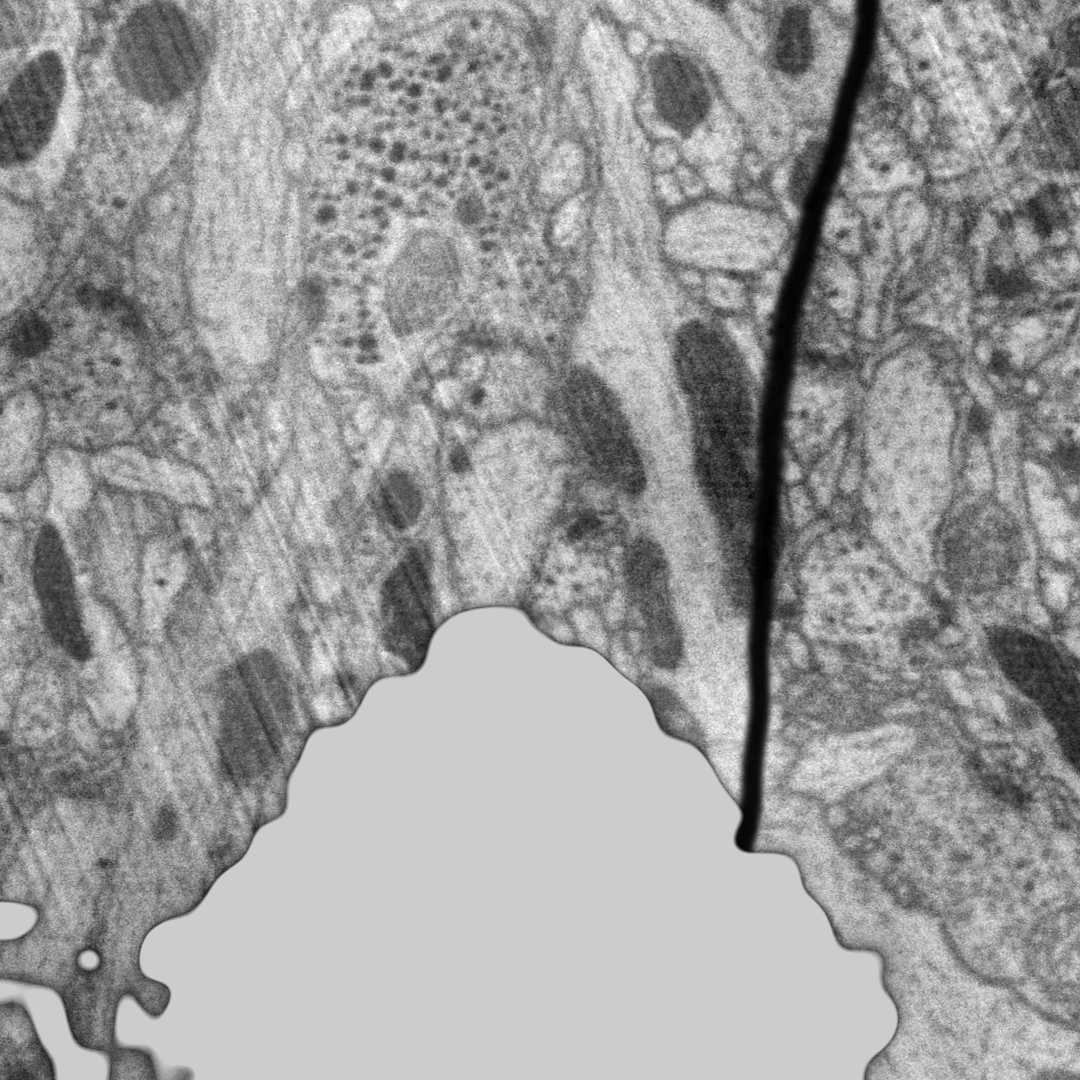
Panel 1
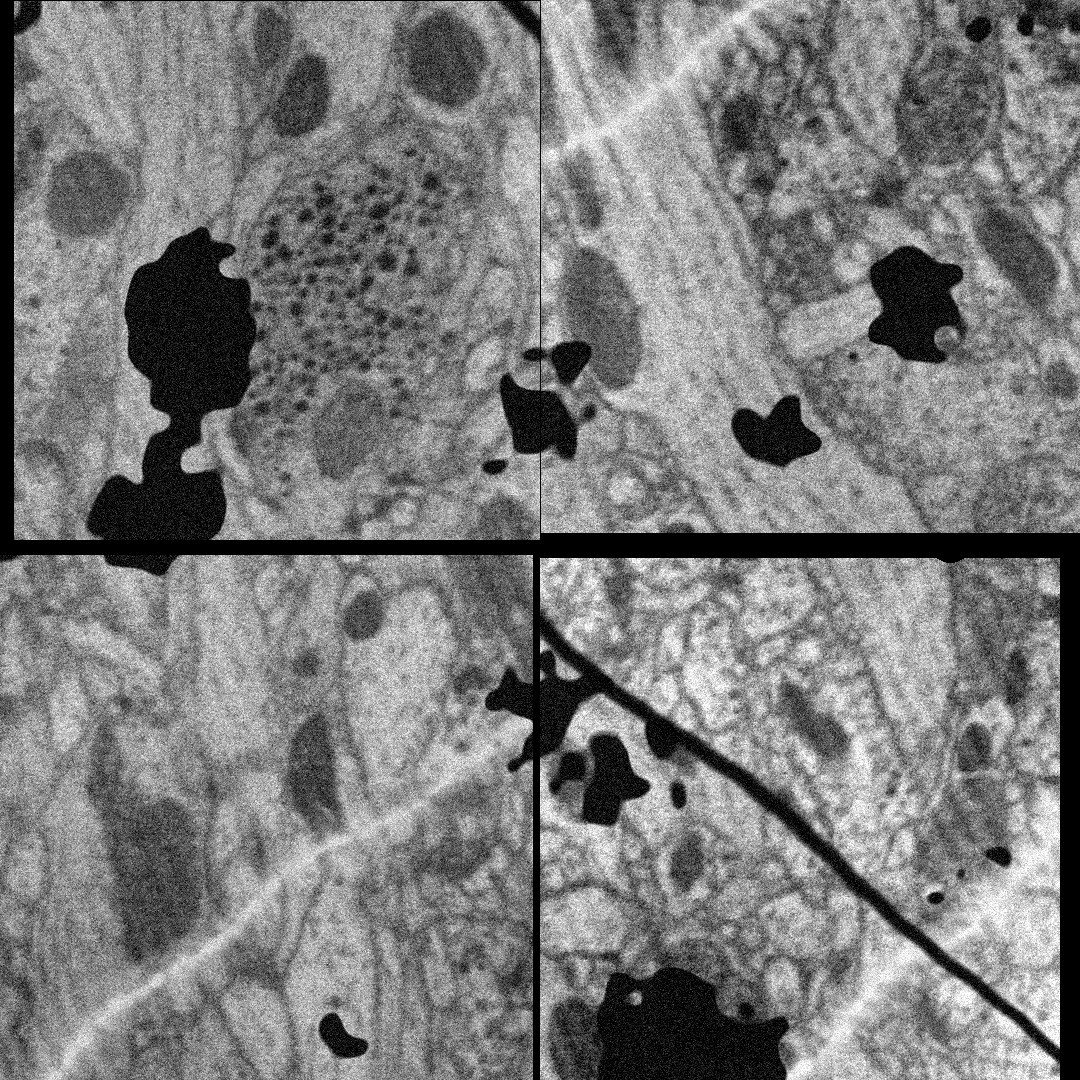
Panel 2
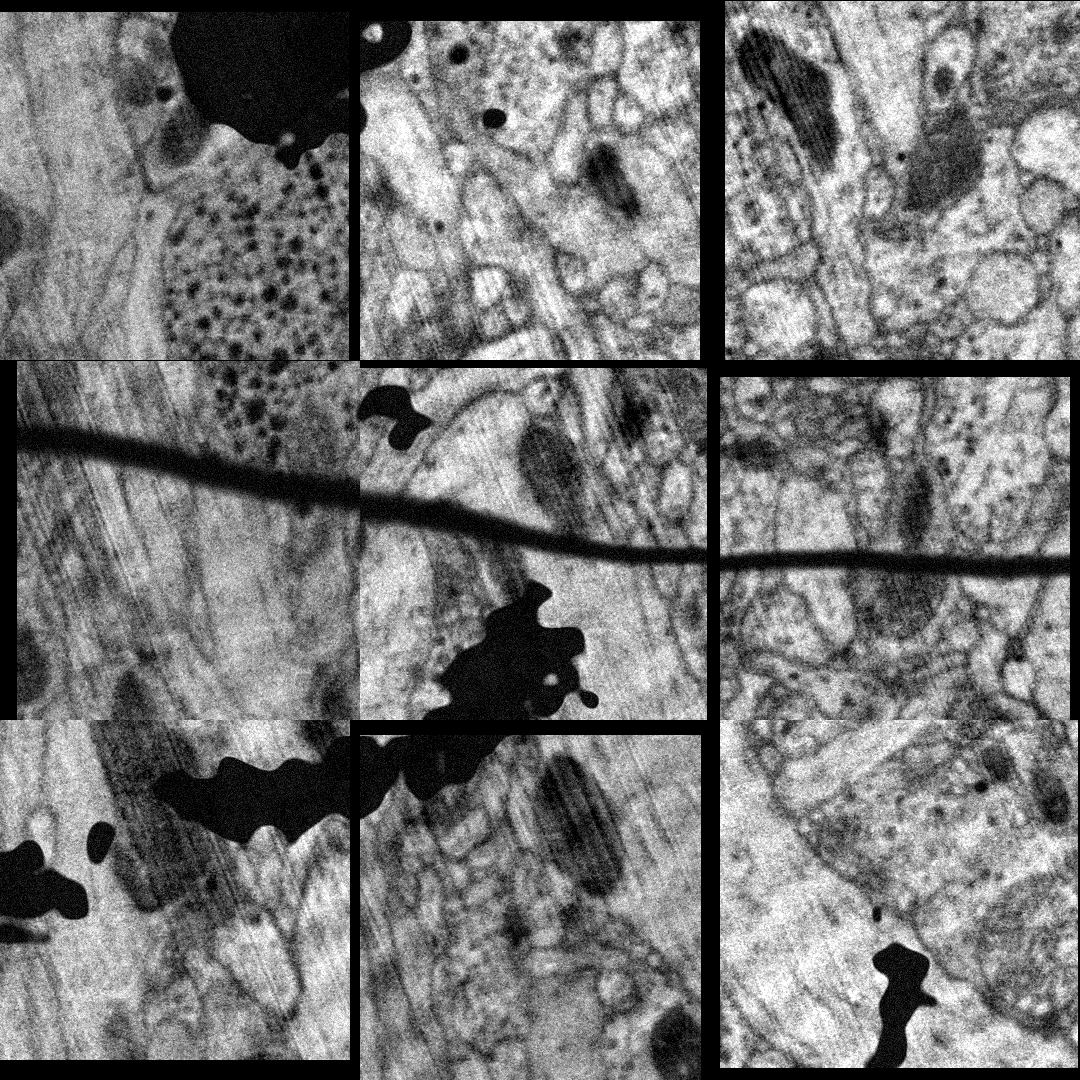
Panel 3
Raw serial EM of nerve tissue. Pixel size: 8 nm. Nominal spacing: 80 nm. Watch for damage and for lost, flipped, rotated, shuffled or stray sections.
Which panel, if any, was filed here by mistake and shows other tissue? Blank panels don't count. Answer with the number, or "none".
none

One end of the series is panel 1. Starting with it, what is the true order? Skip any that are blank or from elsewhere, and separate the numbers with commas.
1, 2, 3

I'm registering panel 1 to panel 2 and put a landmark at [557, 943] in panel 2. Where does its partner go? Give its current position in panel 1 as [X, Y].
[674, 261]

